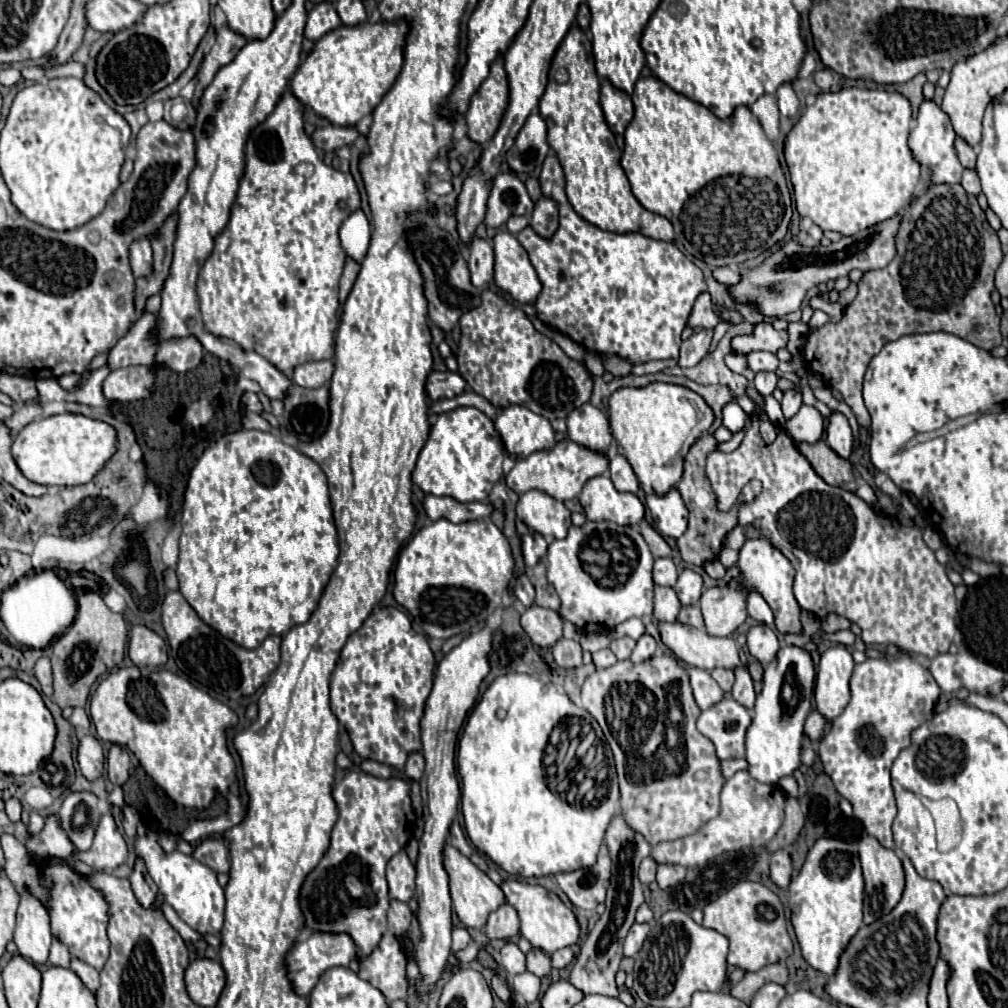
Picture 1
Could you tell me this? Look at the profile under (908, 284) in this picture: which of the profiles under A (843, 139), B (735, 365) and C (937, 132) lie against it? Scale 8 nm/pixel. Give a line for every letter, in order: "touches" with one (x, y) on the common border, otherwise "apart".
A: touches (906, 203)
B: apart
C: touches (946, 183)

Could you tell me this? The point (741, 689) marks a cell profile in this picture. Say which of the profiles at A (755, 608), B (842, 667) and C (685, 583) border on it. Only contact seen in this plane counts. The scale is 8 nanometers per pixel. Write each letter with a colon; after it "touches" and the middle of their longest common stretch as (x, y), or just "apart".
A: apart
B: apart
C: apart

